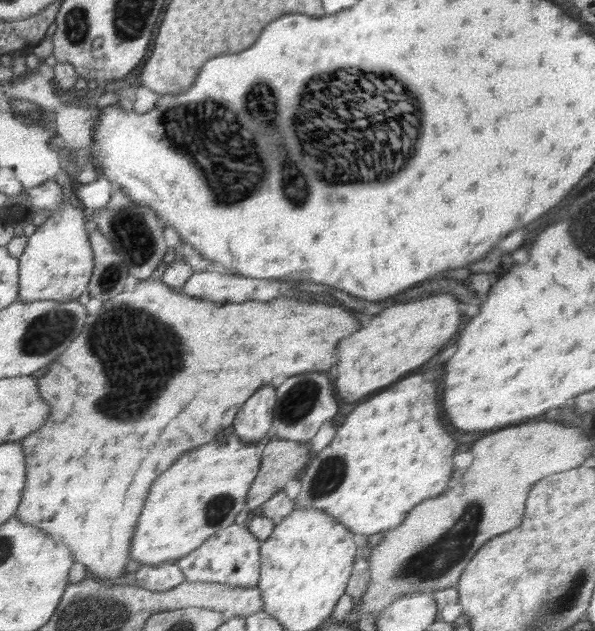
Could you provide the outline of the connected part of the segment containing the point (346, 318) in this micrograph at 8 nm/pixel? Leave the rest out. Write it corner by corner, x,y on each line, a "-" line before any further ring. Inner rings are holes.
158,278
141,280
137,288
132,292
123,292
107,300
102,311
89,315
87,326
83,333
73,342
69,351
63,353
49,365
49,371
40,378
40,388
42,396
52,405
52,415
39,433
33,433
25,441
28,457
28,483
27,491
24,493
24,500
19,508
18,515
27,525
34,525
43,528
51,534
57,541
67,544
76,556
76,561
85,564
95,577
103,581
117,581
125,577
125,571
132,560
132,547
135,534
140,524
144,507
149,499
149,493
155,485
155,481
171,469
181,457
197,447
203,447
215,439
215,435
225,429
229,423
233,423
233,417
241,409
243,403
247,403
257,389
263,385
269,385
277,375
291,377
303,371
325,371
337,363
335,357
335,347
339,341
355,331
360,331
364,327
364,321
355,317
355,311
337,307
337,305
327,305
322,302
304,302
293,299
293,297
275,296
269,301
249,300
246,302
226,302
227,305
217,307
209,299
201,299
185,294
183,291
167,285

